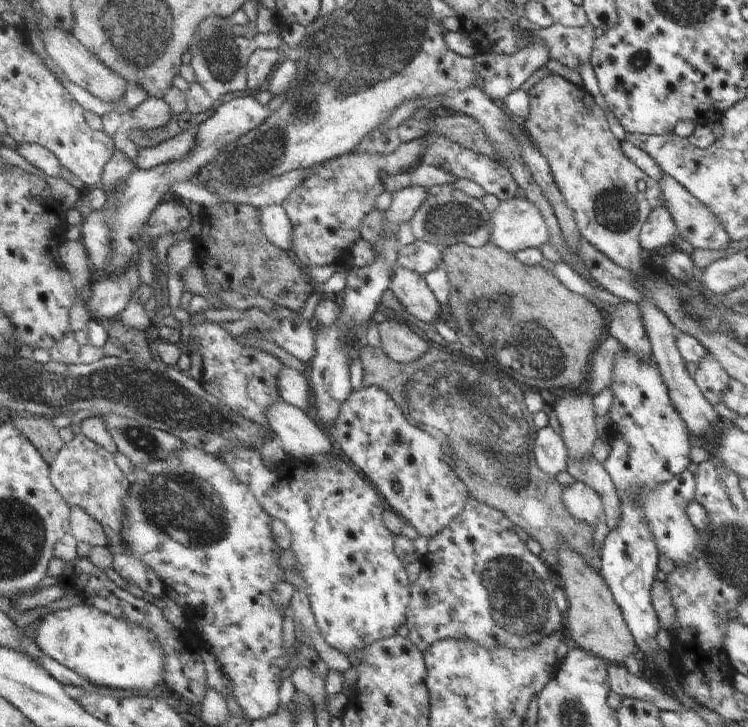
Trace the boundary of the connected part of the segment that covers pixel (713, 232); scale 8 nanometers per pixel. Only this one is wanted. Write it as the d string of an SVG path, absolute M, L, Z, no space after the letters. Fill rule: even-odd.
M665 172L659 174L661 178L657 180L657 186L661 190L661 198L663 198L663 204L667 208L667 212L671 214L673 218L673 224L679 236L685 240L685 244L688 245L688 250L699 248L699 250L725 250L727 244L731 242L725 228L721 226L721 222L711 214L711 210L707 206L703 206L701 202L697 202L695 198L691 196L683 188L679 186L673 177L667 176Z

